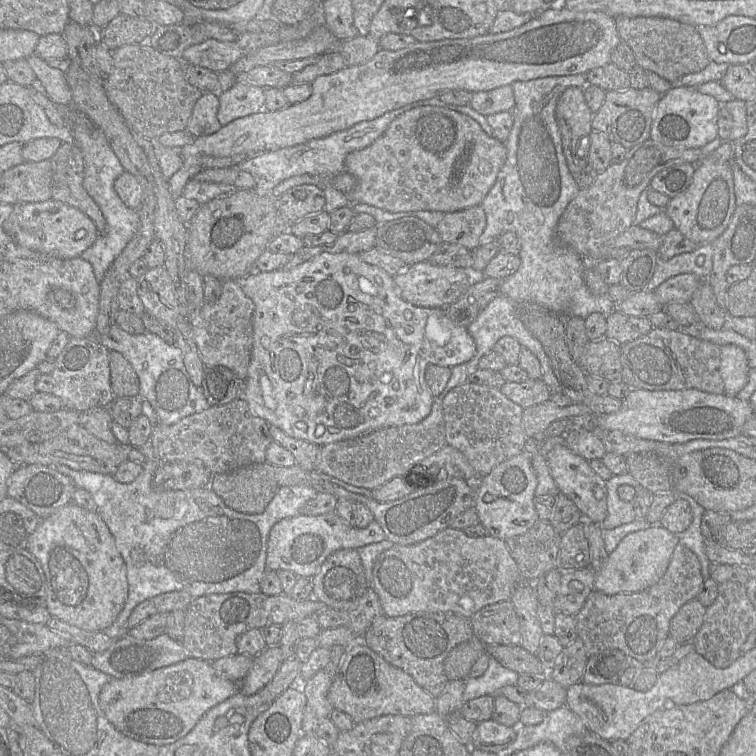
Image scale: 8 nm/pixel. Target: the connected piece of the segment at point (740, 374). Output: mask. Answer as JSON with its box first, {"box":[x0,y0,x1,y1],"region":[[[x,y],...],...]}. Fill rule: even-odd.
{"box":[720,344,750,397],"region":[[[733,344],[721,347],[720,366],[725,394],[736,397],[747,384],[750,370],[744,350]]]}

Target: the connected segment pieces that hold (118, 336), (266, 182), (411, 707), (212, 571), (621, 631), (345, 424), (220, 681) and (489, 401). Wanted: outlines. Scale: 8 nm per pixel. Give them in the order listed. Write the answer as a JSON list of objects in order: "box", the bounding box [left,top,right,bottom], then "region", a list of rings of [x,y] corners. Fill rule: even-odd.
[{"box":[90,324,211,425],"region":[[[114,324],[105,335],[97,333],[95,328],[90,337],[109,351],[121,353],[130,362],[139,378],[138,396],[149,401],[157,414],[158,423],[173,425],[186,416],[211,407],[202,388],[195,386],[186,371],[181,350],[175,345],[169,345],[158,335],[148,331],[132,335]]]},{"box":[237,97,449,194],"region":[[[438,97],[413,102],[401,108],[386,112],[375,119],[368,120],[366,123],[361,124],[359,122],[346,130],[332,133],[329,136],[312,139],[296,146],[258,154],[253,158],[242,161],[237,166],[241,170],[249,172],[254,177],[256,182],[254,190],[258,194],[271,194],[271,191],[276,186],[293,176],[307,174],[317,176],[323,180],[329,180],[345,172],[345,158],[349,153],[371,145],[386,131],[389,124],[405,111],[419,106],[440,106],[446,108],[447,105],[449,104],[442,102]],[[390,118],[392,119],[391,121],[389,121]],[[369,127],[373,127],[372,132],[367,132],[367,128]]]},{"box":[328,640,436,724],"region":[[[361,640],[347,648],[329,688],[328,700],[334,709],[348,714],[355,724],[383,715],[412,718],[430,714],[436,704],[436,699],[409,674],[388,663]]]},{"box":[56,440,318,639],"region":[[[149,440],[140,448],[145,456],[140,475],[130,483],[120,483],[111,474],[73,470],[65,465],[56,465],[57,470],[69,476],[76,487],[87,490],[97,505],[97,514],[112,533],[116,547],[127,568],[128,594],[123,609],[114,623],[103,630],[112,639],[128,633],[128,618],[141,602],[172,591],[185,591],[194,599],[213,593],[246,592],[260,593],[260,582],[266,571],[266,555],[271,528],[280,520],[301,514],[303,506],[313,499],[318,491],[313,487],[296,485],[281,487],[262,513],[247,514],[228,507],[209,487],[189,490],[157,492],[152,489],[152,480],[162,465]]]},{"box":[573,542,705,664],"region":[[[679,542],[673,551],[665,574],[653,586],[640,592],[615,595],[606,595],[593,590],[582,609],[573,616],[576,633],[583,641],[587,657],[604,649],[616,648],[636,664],[644,664],[647,661],[659,658],[658,651],[669,636],[671,620],[685,603],[697,598],[703,588],[704,581],[705,578],[702,576],[698,557]]]},{"box":[240,253,475,447],"region":[[[322,253],[290,270],[278,269],[270,272],[255,270],[240,281],[244,293],[255,305],[253,345],[248,375],[244,382],[243,398],[248,403],[250,410],[269,425],[280,428],[290,437],[305,440],[320,447],[356,438],[385,427],[421,422],[431,412],[434,401],[434,396],[425,381],[426,367],[438,365],[451,368],[467,362],[475,353],[475,343],[467,328],[455,324],[442,308],[419,307],[403,300],[393,276],[377,266],[364,262],[359,254]],[[319,424],[323,424],[326,431],[318,437],[315,435],[315,430]]]},{"box":[99,658,239,745],"region":[[[187,658],[138,676],[111,678],[99,693],[99,705],[108,721],[127,737],[166,745],[184,737],[209,709],[236,694],[239,683],[217,676],[209,661]]]},{"box":[442,382,529,480],"region":[[[466,382],[451,389],[442,400],[446,444],[460,451],[476,472],[478,480],[495,466],[526,450],[529,439],[522,424],[523,408],[509,400],[500,389]]]}]

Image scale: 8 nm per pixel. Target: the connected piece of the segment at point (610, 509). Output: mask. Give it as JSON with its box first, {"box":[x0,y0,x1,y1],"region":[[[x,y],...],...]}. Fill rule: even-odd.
{"box":[600,472,639,530],"region":[[[628,472],[612,475],[606,481],[607,516],[600,523],[600,527],[603,530],[614,529],[620,525],[631,523],[636,519],[633,504],[621,500],[617,494],[617,489],[621,485],[630,485],[636,489],[639,483]]]}

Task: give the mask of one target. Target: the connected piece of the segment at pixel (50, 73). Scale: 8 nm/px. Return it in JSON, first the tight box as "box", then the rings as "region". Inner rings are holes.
{"box":[26,54,72,105],"region":[[[35,54],[26,60],[47,91],[47,97],[57,105],[71,105],[72,93],[66,80],[66,73],[49,66],[45,60]]]}

